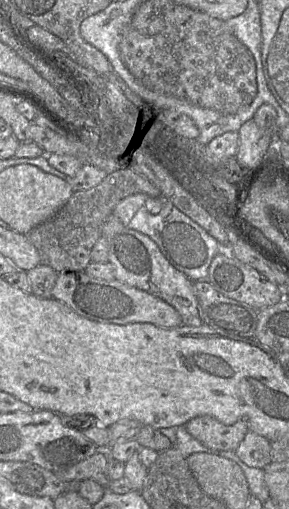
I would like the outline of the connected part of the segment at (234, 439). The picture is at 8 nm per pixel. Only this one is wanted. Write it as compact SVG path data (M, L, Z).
M208 415L190 419L185 424L185 428L191 436L206 447L233 452L249 431L245 420L241 419L232 425L225 425Z

